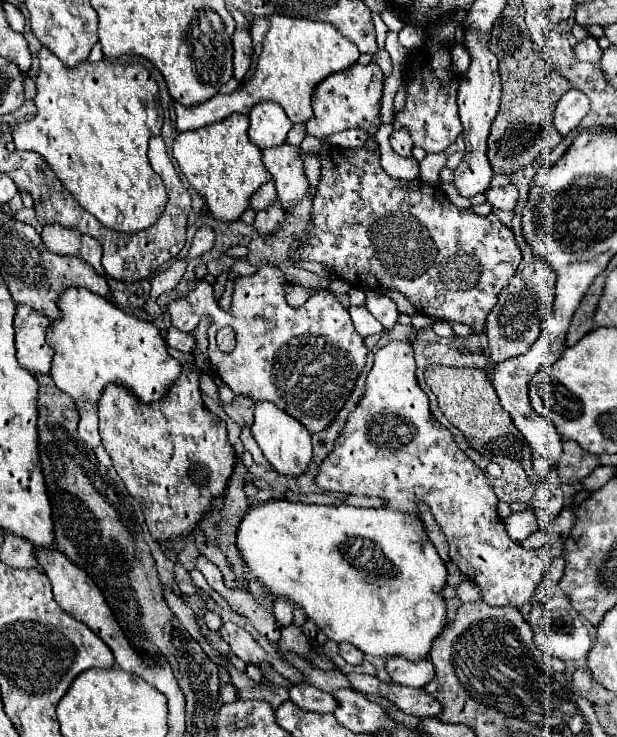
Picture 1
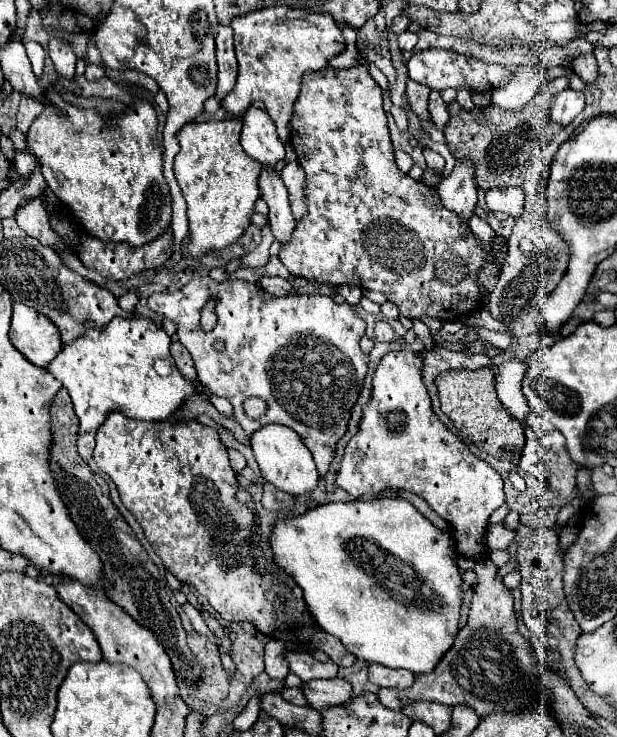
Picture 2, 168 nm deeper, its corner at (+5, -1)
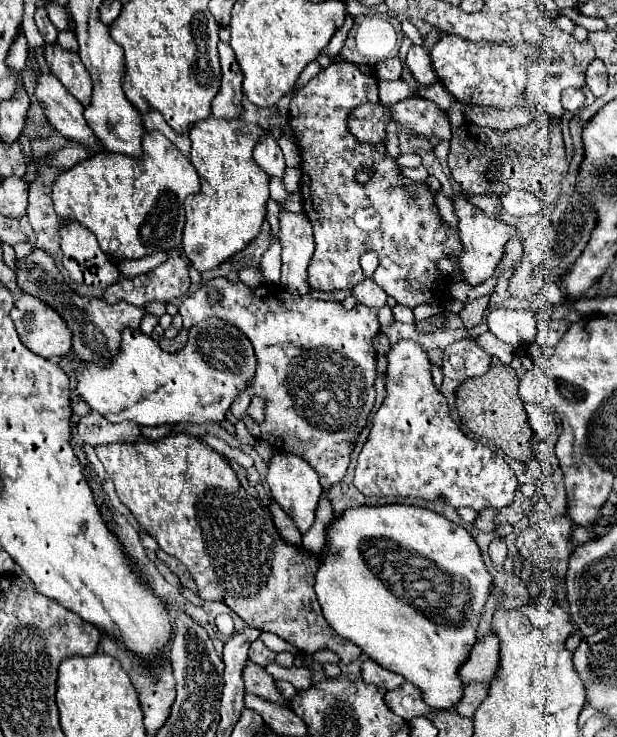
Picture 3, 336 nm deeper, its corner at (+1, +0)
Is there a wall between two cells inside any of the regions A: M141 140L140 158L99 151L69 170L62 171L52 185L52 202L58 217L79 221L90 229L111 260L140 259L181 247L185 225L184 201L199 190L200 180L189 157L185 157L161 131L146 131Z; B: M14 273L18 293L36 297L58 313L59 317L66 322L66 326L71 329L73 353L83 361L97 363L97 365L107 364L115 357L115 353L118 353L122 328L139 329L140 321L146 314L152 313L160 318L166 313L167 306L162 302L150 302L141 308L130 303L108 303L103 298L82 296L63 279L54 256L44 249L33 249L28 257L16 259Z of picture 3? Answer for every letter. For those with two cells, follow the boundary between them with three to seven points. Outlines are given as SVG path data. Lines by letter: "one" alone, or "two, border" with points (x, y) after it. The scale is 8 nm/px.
A: one
B: one

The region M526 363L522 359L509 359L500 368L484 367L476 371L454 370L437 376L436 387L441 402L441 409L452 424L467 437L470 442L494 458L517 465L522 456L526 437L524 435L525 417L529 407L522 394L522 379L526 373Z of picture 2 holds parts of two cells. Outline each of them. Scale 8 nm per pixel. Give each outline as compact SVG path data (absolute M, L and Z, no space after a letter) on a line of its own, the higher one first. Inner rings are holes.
M512 358L497 368L495 373L495 390L500 402L513 418L523 424L529 410L521 385L526 366L522 359Z
M494 366L476 371L454 370L438 375L435 384L442 412L455 428L490 456L517 465L526 441L523 423L513 418L500 402L495 390L495 373Z

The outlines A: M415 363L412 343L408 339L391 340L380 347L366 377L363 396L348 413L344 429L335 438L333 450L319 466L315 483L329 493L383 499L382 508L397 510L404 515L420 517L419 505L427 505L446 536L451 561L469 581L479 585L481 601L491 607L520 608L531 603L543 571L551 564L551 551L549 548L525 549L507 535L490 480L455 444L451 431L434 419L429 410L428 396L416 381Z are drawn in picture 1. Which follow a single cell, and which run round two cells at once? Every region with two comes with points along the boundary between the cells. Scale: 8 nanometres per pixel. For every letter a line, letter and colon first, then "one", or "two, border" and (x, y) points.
A: one

